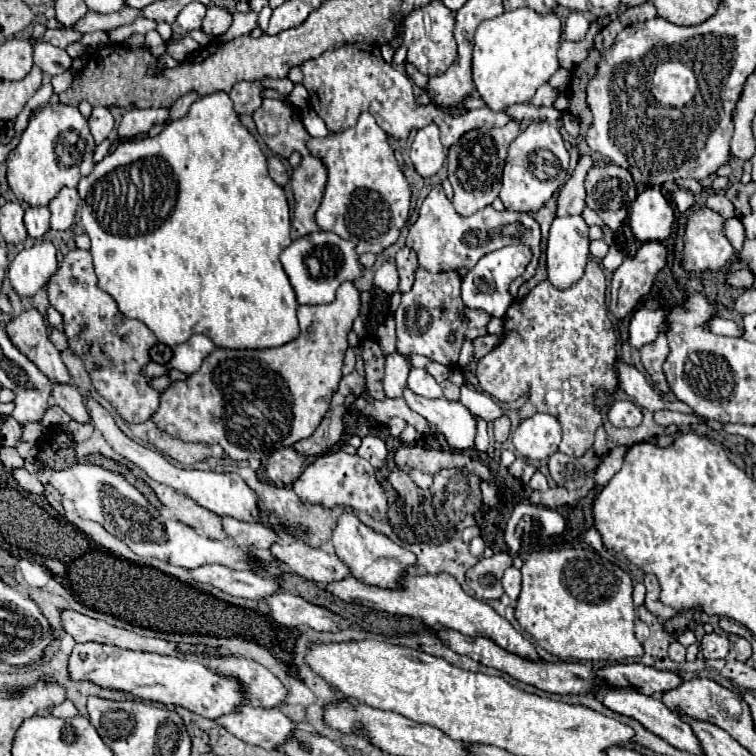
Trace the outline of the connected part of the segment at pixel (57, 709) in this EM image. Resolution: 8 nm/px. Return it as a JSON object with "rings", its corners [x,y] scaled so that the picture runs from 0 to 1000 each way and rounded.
{"rings":[[[85,926],[79,934],[71,934],[69,944],[71,944],[74,950],[93,950],[93,947],[101,947],[103,939],[101,939],[101,934],[98,934],[93,926]]]}

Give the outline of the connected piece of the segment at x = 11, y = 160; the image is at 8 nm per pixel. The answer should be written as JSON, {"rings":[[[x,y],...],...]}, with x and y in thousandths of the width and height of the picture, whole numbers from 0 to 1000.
{"rings":[[[63,138],[48,148],[29,175],[24,193],[13,198],[8,209],[11,246],[24,265],[37,267],[40,272],[63,272],[85,246],[101,249],[106,235],[122,228],[124,196],[127,190],[116,172],[116,161],[101,140]]]}

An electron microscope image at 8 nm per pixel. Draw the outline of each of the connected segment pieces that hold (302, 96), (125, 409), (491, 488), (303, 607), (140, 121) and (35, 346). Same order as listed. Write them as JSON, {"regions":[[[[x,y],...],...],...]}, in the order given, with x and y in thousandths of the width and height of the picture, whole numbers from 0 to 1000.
{"regions":[[[[392,111],[385,123],[385,138],[394,143],[407,139],[409,126],[401,111]]],[[[101,328],[85,339],[79,354],[63,373],[63,392],[66,402],[82,415],[93,460],[111,476],[119,505],[130,521],[151,537],[161,556],[180,561],[193,558],[212,534],[212,519],[196,511],[196,497],[185,495],[185,487],[198,479],[198,460],[209,452],[204,439],[185,423],[169,423],[156,410],[153,397],[130,381],[122,339],[114,331]]],[[[638,638],[638,659],[643,669],[656,669],[659,667],[659,643],[653,638]]],[[[362,783],[362,788],[352,788],[352,799],[357,804],[357,815],[373,825],[373,828],[410,828],[415,833],[426,833],[426,836],[444,836],[450,833],[452,828],[444,825],[442,820],[442,812],[426,802],[415,802],[410,796],[405,796],[402,791],[392,788],[392,786],[384,786],[384,783]]],[[[175,143],[164,151],[159,167],[156,167],[156,183],[172,185],[185,177],[193,177],[204,164],[222,161],[222,146],[220,143]]],[[[40,407],[26,418],[16,421],[8,429],[8,439],[13,444],[13,452],[29,468],[34,468],[66,503],[71,505],[95,503],[85,479],[79,476],[79,466],[63,447],[58,418],[48,407]]]]}

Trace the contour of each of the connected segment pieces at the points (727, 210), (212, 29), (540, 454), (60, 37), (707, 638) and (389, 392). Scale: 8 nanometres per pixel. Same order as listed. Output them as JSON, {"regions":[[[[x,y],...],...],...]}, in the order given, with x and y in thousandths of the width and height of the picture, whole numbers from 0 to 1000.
{"regions":[[[[939,257],[937,265],[934,265],[934,270],[937,270],[942,278],[947,278],[950,283],[955,283],[960,291],[971,286],[971,272],[968,272],[968,267],[966,267],[958,257]]],[[[280,8],[280,11],[275,11],[275,16],[272,16],[270,26],[267,26],[267,37],[265,40],[270,45],[275,45],[275,48],[291,48],[291,45],[296,45],[304,37],[304,32],[307,32],[304,16],[299,11]]],[[[706,548],[690,556],[677,574],[680,593],[698,608],[722,608],[738,595],[741,587],[741,561],[728,548]]],[[[77,37],[77,40],[63,40],[53,48],[50,56],[63,56],[69,61],[77,61],[77,63],[87,63],[90,58],[106,53],[106,45],[98,42],[98,40],[87,40],[87,37]]],[[[931,839],[926,847],[926,862],[931,870],[960,870],[963,844],[955,839]]],[[[519,466],[511,471],[511,497],[508,497],[508,519],[513,526],[532,524],[534,513],[540,511],[540,495],[542,495],[542,476],[526,466]]]]}

